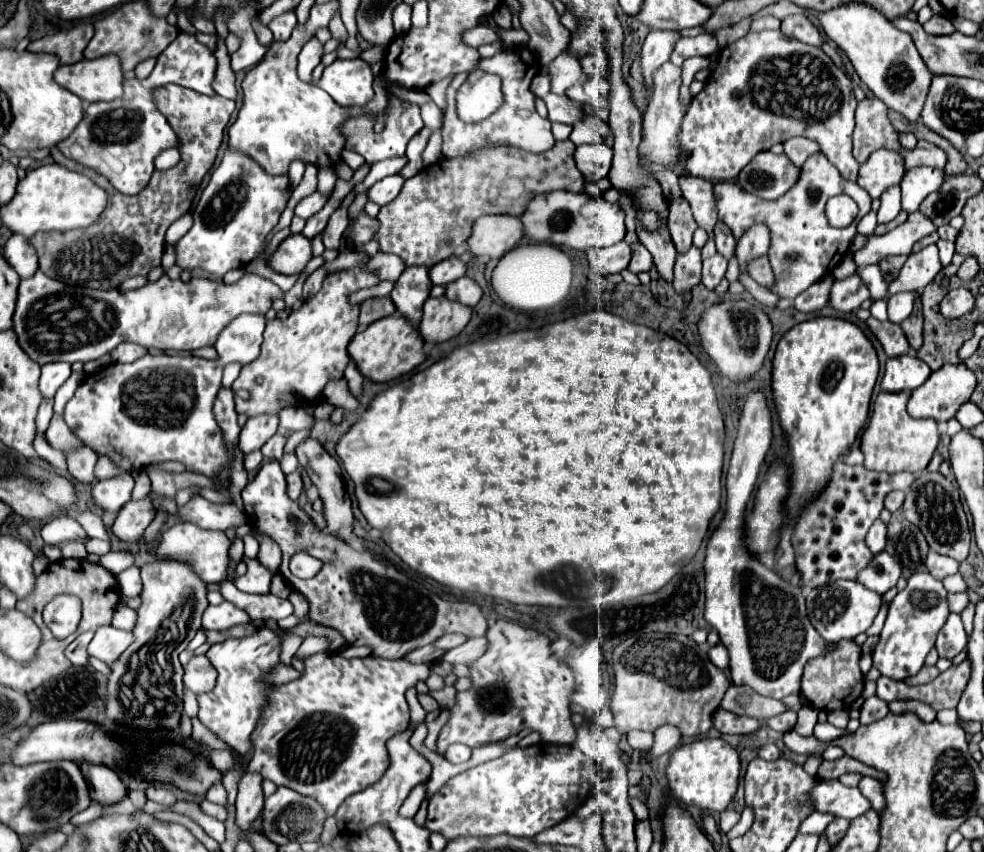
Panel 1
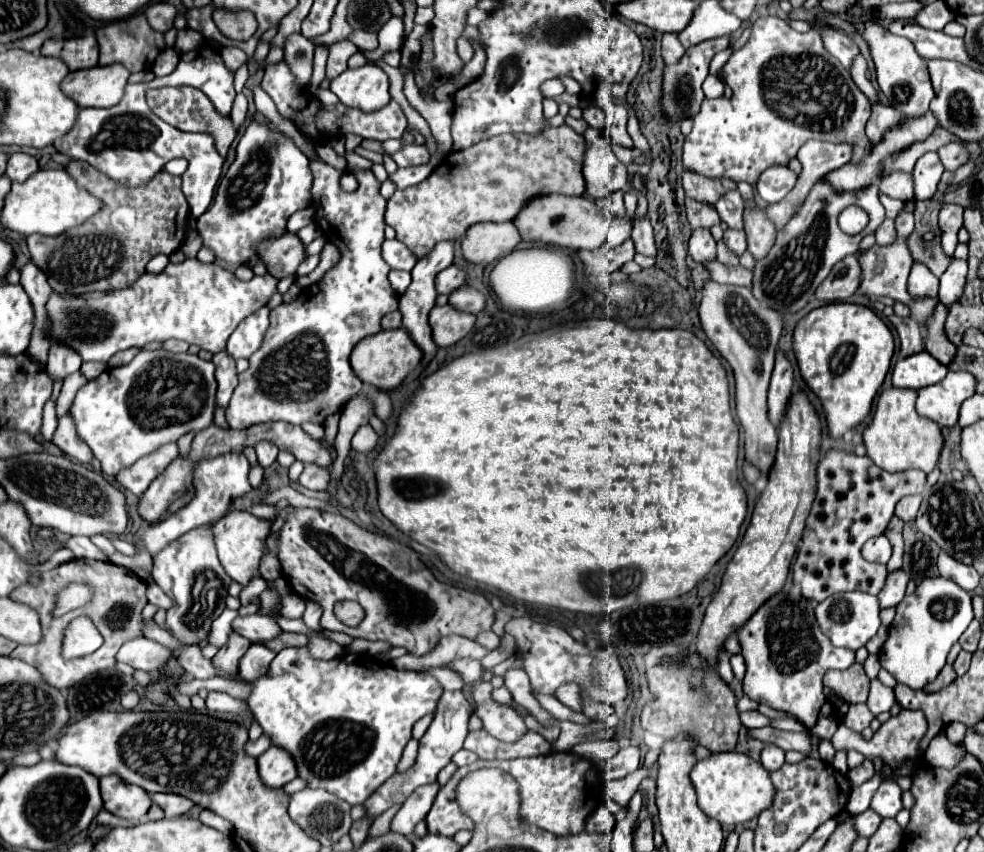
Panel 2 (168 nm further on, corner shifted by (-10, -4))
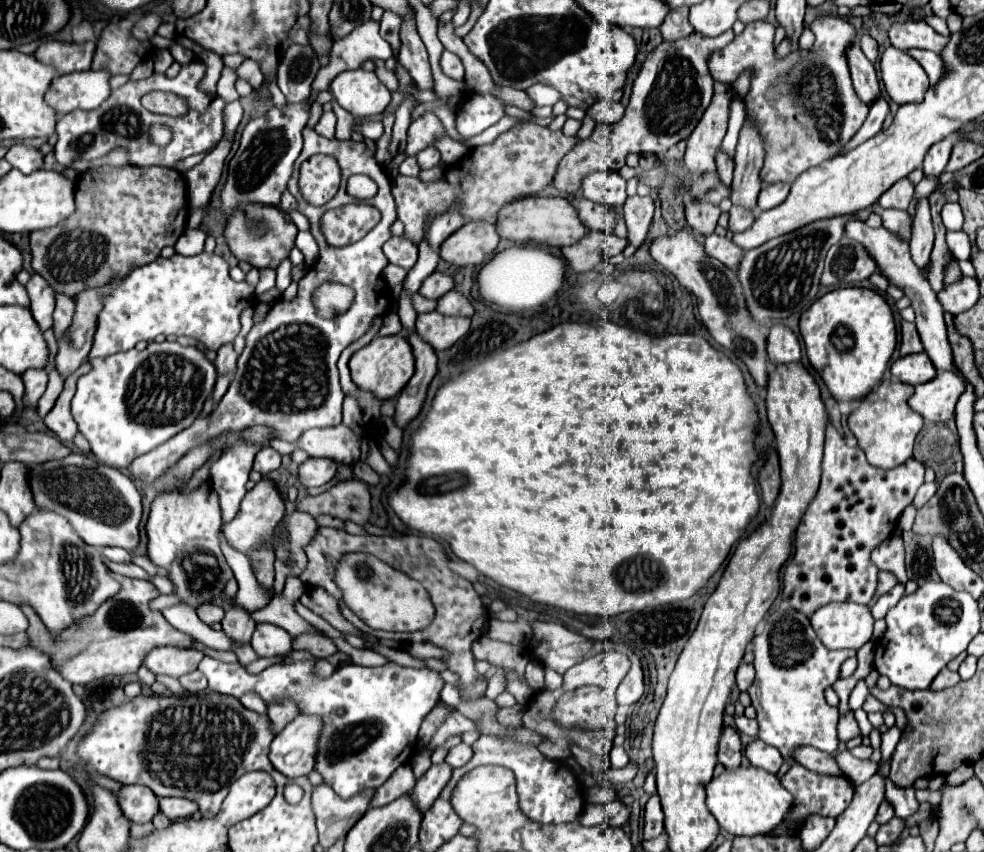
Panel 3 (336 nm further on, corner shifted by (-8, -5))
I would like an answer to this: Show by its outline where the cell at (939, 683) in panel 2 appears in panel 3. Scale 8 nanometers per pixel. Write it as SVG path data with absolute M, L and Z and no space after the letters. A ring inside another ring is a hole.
M944 668L944 672L940 672L940 676L936 676L936 680L930 684L930 688L932 690L946 690L958 682L960 682L958 672L950 672L948 668Z

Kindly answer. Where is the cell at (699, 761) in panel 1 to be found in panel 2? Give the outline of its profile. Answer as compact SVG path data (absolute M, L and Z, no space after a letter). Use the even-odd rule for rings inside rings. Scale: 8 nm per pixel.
M736 751L714 753L708 759L698 761L690 773L690 779L696 787L700 809L708 817L726 825L738 825L756 819L762 811L772 807L776 795L770 773L758 761Z

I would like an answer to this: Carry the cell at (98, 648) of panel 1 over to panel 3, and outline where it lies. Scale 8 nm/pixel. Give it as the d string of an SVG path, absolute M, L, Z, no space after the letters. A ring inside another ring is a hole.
M158 646L144 656L144 666L154 674L166 674L172 678L184 676L196 670L196 664L204 658L204 652L194 648L176 648L176 646Z

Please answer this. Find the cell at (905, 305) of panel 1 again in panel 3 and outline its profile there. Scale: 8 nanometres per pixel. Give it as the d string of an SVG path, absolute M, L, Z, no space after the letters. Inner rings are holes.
M924 198L918 204L918 210L912 222L912 236L910 236L910 254L912 254L914 264L920 270L926 270L930 262L932 244L934 244L934 228L932 228L928 198Z

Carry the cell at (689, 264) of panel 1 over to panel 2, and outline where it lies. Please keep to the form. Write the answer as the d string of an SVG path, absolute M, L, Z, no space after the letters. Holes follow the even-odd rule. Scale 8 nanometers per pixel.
M708 227L694 229L694 233L690 237L688 253L692 255L692 259L696 263L712 261L716 257L716 241L714 241L714 237L712 237L712 233L710 233Z

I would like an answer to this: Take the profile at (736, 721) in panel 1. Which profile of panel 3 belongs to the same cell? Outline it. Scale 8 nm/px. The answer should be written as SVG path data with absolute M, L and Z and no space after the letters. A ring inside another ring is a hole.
M796 746L792 752L792 758L802 764L808 770L820 772L820 774L836 774L840 776L842 770L838 768L838 764L834 762L834 758L828 752L810 748L810 746Z

